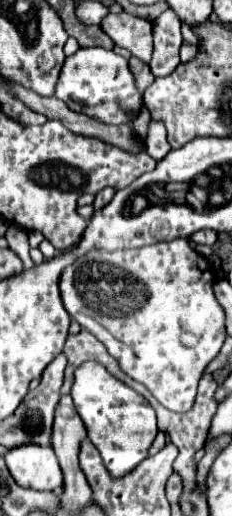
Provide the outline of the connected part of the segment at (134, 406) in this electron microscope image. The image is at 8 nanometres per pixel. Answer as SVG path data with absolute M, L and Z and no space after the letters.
M87 361L77 367L71 397L87 427L87 437L99 449L103 463L113 477L133 471L149 455L149 447L159 433L153 407L123 381L115 379L103 365Z

